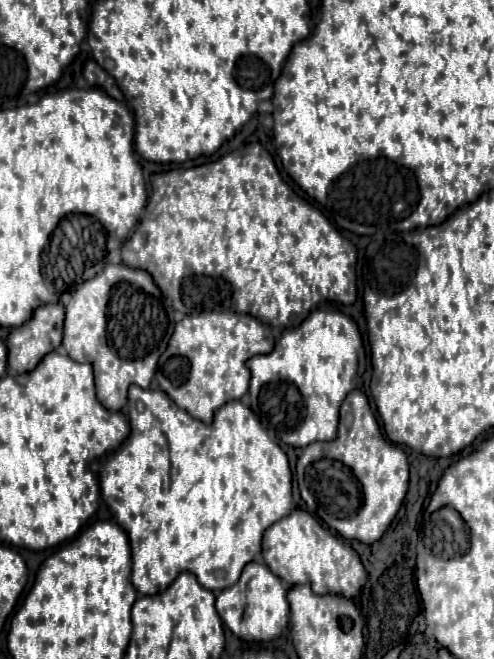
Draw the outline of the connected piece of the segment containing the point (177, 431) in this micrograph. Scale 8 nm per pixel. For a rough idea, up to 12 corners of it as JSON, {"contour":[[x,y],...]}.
{"contour":[[132,386],[100,460],[138,594],[234,586],[294,510],[240,400],[212,424]]}

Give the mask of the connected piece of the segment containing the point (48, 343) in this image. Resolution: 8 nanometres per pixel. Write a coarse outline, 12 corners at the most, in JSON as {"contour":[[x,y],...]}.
{"contour":[[44,304],[6,340],[8,374],[62,344],[64,306]]}

